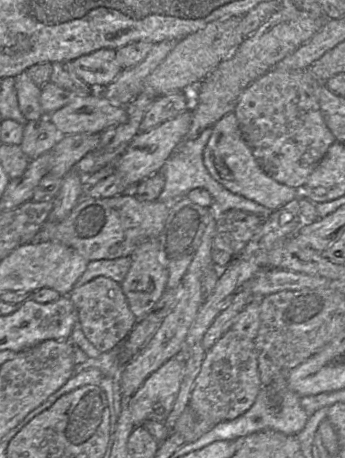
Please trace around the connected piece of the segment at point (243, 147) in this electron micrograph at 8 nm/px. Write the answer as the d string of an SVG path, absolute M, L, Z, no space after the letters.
M234 112L222 117L212 128L212 134L203 152L203 163L209 174L227 190L272 211L300 196L301 190L276 181L262 169L251 147L242 136Z

